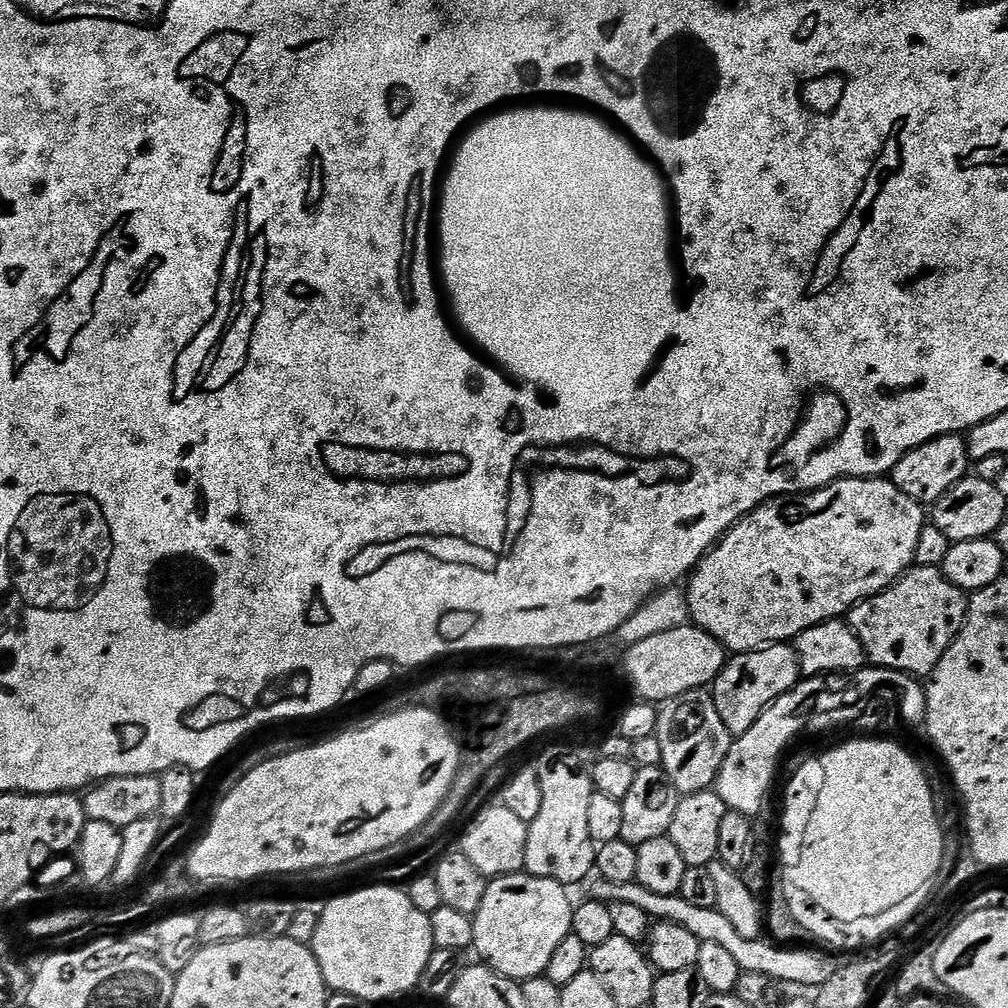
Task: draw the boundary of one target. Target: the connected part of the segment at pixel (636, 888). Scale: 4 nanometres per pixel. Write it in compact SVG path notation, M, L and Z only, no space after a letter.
M602 879L595 881L590 892L591 899L603 900L617 904L618 902L630 902L633 906L646 910L646 914L656 922L667 922L674 926L682 926L682 930L690 930L694 938L698 938L701 944L714 942L717 946L723 946L730 955L738 962L741 972L750 974L766 974L772 980L779 982L781 985L801 984L804 988L818 990L842 967L841 961L836 961L831 956L833 953L819 952L816 948L800 948L804 946L781 946L771 939L761 938L742 938L734 926L730 926L730 921L717 909L702 910L692 903L686 902L686 898L670 894L653 894L651 890L646 890L646 886L641 884L627 884L618 886L614 882L606 882Z

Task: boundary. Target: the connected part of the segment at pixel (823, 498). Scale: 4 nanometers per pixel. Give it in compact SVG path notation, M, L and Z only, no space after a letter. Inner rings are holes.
M849 476L843 480L836 480L832 484L828 484L825 488L818 488L814 492L801 492L790 496L776 496L773 500L768 500L764 504L759 504L749 516L743 516L739 522L733 526L731 530L718 541L715 548L708 552L701 558L700 563L696 565L694 571L691 573L690 579L686 584L686 595L688 597L688 614L691 623L697 628L701 628L703 632L709 632L718 643L723 644L729 653L739 654L742 652L752 652L756 648L762 648L770 644L779 644L781 642L792 642L798 634L802 634L806 630L810 630L810 626L818 626L827 620L834 620L843 617L850 609L858 602L862 602L866 598L870 598L874 594L878 594L882 590L886 590L894 583L896 579L904 575L909 568L914 564L914 549L918 547L918 534L922 534L926 523L926 512L921 505L917 504L915 500L911 500L906 494L902 494L902 490L898 490L898 486L894 486L891 479L888 478L869 478L866 476Z

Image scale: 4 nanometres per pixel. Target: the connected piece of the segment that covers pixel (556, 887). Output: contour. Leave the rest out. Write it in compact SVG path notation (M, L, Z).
M537 876L495 877L489 883L486 898L482 898L482 906L478 906L472 921L472 948L480 955L477 957L495 972L517 982L545 975L554 949L562 938L572 935L574 900L568 897L568 892L569 889L558 881Z

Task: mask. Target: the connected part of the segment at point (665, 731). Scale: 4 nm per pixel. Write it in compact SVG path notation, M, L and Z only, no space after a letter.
M708 690L678 694L663 701L656 714L655 736L662 746L660 767L681 796L706 792L715 785L718 770L722 770L722 762L726 762L726 754L730 754L734 739L730 730L726 730L726 722L722 722L718 715Z

